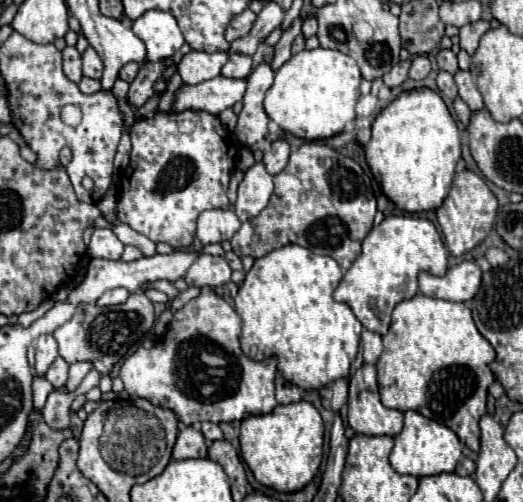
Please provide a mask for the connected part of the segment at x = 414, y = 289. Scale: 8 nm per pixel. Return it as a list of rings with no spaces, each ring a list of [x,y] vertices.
[[[418,214],[392,215],[364,237],[362,253],[344,273],[338,291],[334,291],[334,299],[346,303],[368,331],[386,335],[394,307],[418,293],[418,275],[430,271],[442,277],[446,265],[448,251],[432,221]]]

